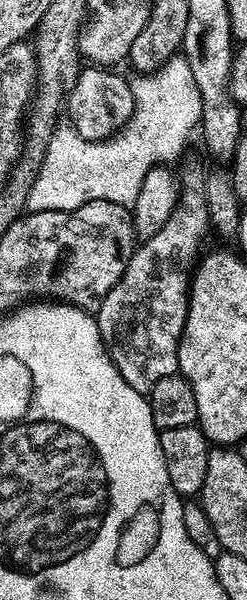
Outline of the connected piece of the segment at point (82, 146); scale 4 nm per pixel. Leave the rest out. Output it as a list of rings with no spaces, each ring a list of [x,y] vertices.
[[[184,55],[172,56],[157,72],[134,75],[131,83],[133,113],[117,135],[110,136],[107,140],[85,140],[71,126],[61,126],[54,131],[41,167],[37,169],[37,177],[33,180],[25,199],[25,208],[29,212],[70,212],[96,200],[126,206],[136,205],[143,178],[147,178],[147,170],[158,167],[162,162],[173,162],[169,160],[175,159],[184,150],[185,139],[195,132],[201,123],[199,86],[195,86],[191,66]]]

